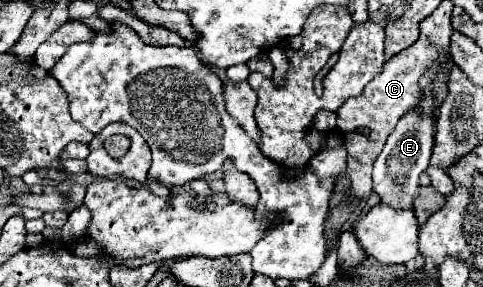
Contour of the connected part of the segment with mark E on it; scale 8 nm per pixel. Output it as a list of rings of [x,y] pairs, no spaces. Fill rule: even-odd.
[[[422,74],[422,104],[414,108],[414,112],[406,112],[402,120],[396,124],[394,132],[388,136],[384,150],[374,162],[374,192],[380,196],[382,202],[404,210],[412,208],[414,196],[418,192],[418,176],[428,168],[432,146],[434,146],[434,80],[430,74]]]

